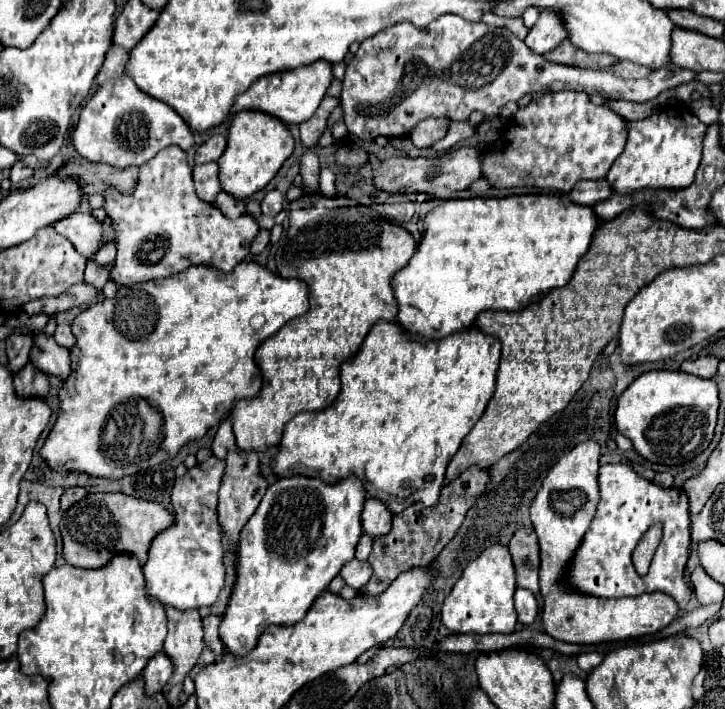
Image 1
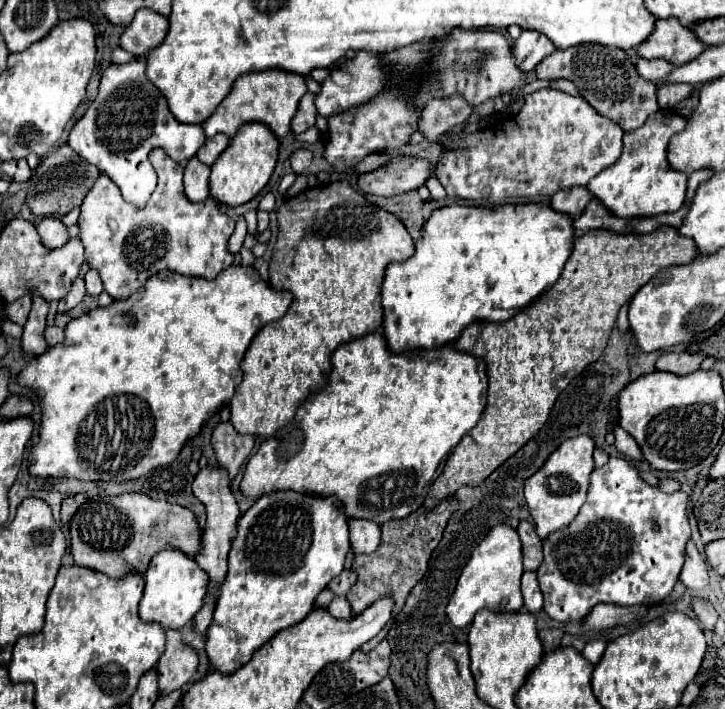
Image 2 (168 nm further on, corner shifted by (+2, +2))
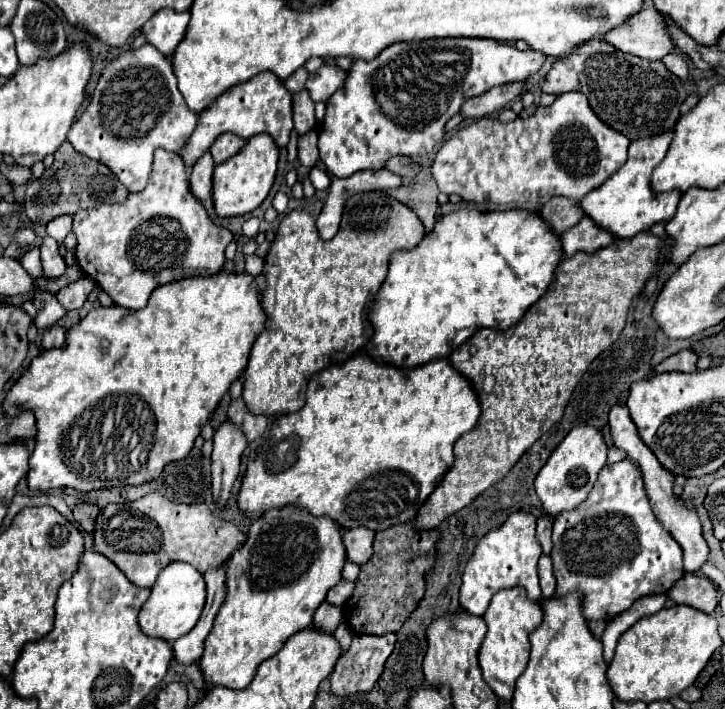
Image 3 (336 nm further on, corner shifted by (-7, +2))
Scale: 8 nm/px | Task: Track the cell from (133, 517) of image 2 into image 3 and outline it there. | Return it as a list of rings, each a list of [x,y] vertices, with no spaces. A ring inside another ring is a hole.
[[[151,492],[135,502],[107,504],[95,520],[93,550],[103,554],[105,558],[109,558],[135,586],[151,588],[157,580],[159,570],[163,566],[167,566],[169,562],[175,562],[175,560],[187,562],[187,564],[195,566],[199,572],[205,572],[211,566],[221,566],[223,562],[227,562],[231,558],[231,554],[239,546],[243,546],[245,538],[247,536],[243,532],[239,532],[239,528],[235,524],[231,524],[219,516],[213,516],[205,504],[191,504],[191,506],[175,504],[175,502],[167,500],[165,496],[161,496],[159,492]]]

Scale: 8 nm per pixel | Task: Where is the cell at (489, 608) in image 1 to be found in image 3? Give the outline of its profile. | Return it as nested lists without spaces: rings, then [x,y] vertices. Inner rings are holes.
[[[515,512],[511,514],[503,526],[487,532],[475,546],[471,560],[463,572],[463,584],[459,594],[459,604],[465,612],[473,616],[483,616],[491,596],[503,588],[521,586],[527,592],[527,598],[537,602],[541,600],[539,578],[537,578],[537,560],[541,556],[539,542],[535,540],[535,516]]]

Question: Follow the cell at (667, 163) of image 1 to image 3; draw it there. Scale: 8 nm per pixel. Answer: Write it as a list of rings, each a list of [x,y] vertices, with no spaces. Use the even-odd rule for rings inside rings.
[[[671,128],[665,134],[631,140],[629,160],[623,164],[623,168],[615,172],[611,178],[607,178],[603,186],[591,190],[591,194],[587,194],[587,198],[579,202],[585,208],[585,214],[591,216],[605,230],[613,232],[617,238],[633,238],[635,234],[649,230],[649,226],[653,226],[655,222],[671,220],[677,212],[677,204],[683,194],[679,190],[655,192],[651,188],[651,174],[663,162],[673,140],[673,134],[675,130]]]

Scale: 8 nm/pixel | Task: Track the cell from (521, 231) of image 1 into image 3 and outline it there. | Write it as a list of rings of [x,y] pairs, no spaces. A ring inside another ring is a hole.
[[[459,208],[455,212],[443,214],[437,222],[431,234],[427,234],[419,246],[415,250],[403,250],[403,252],[395,252],[391,256],[389,262],[389,274],[383,282],[383,290],[379,290],[373,306],[371,306],[371,322],[375,322],[375,334],[371,338],[371,342],[367,344],[367,352],[371,352],[371,356],[379,358],[379,362],[391,362],[395,366],[419,366],[423,362],[429,360],[437,360],[437,358],[447,358],[451,354],[451,350],[459,348],[467,338],[471,338],[471,334],[483,326],[487,328],[495,328],[495,330],[507,330],[511,326],[515,326],[515,322],[519,322],[519,318],[523,318],[523,314],[529,310],[529,306],[533,306],[545,292],[547,286],[553,282],[555,278],[555,270],[559,266],[559,262],[563,260],[563,248],[561,248],[561,236],[555,234],[555,230],[551,230],[551,226],[547,226],[547,222],[543,222],[539,212],[529,212],[529,210],[505,210],[505,212],[479,212],[479,210],[469,210],[469,208]]]

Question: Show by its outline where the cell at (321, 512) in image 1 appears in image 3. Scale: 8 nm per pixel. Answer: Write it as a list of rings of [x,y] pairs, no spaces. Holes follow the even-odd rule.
[[[299,506],[271,508],[251,524],[245,544],[235,550],[227,562],[227,598],[205,640],[205,650],[199,660],[207,684],[245,688],[263,660],[275,656],[289,636],[313,624],[315,610],[325,600],[327,590],[339,584],[343,564],[347,562],[341,530],[343,528],[333,518],[307,514],[307,510]]]

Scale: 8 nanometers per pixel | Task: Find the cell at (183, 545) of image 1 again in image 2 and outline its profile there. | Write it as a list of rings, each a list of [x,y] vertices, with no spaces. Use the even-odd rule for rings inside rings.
[[[162,550],[158,552],[152,562],[148,572],[144,574],[144,596],[140,600],[140,618],[144,622],[156,622],[164,630],[180,630],[184,624],[188,624],[194,614],[202,608],[204,604],[204,594],[206,594],[206,574],[198,568],[198,564],[188,558],[186,554],[178,550]]]

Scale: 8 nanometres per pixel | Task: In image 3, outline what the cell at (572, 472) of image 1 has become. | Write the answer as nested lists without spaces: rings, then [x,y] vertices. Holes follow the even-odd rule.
[[[579,426],[571,430],[571,434],[567,434],[567,438],[555,448],[555,454],[551,454],[547,466],[543,466],[543,470],[535,478],[535,492],[543,504],[545,514],[553,518],[565,510],[575,510],[579,504],[583,504],[605,462],[607,446],[597,428]]]

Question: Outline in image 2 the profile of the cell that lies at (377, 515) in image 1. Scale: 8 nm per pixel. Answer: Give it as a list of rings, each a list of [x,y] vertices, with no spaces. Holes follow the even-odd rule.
[[[350,520],[350,550],[354,554],[370,554],[380,544],[380,526],[370,520]]]

